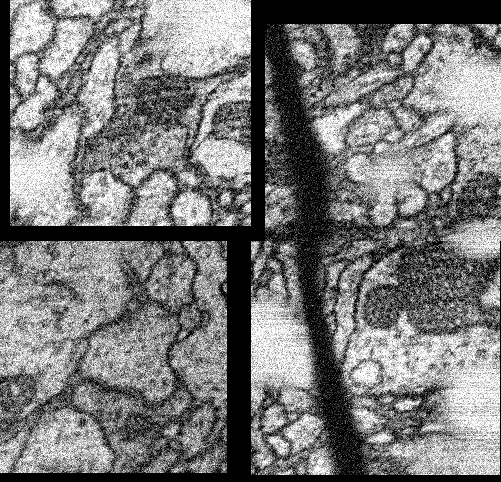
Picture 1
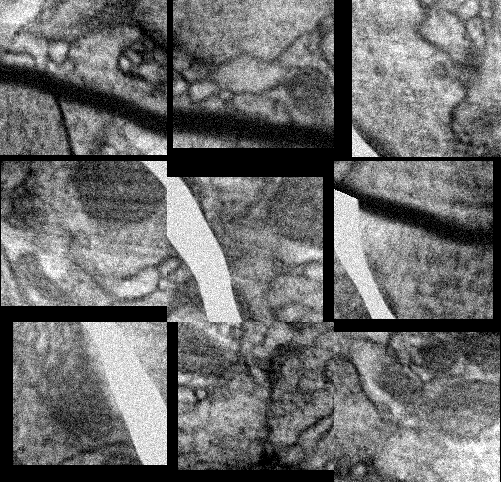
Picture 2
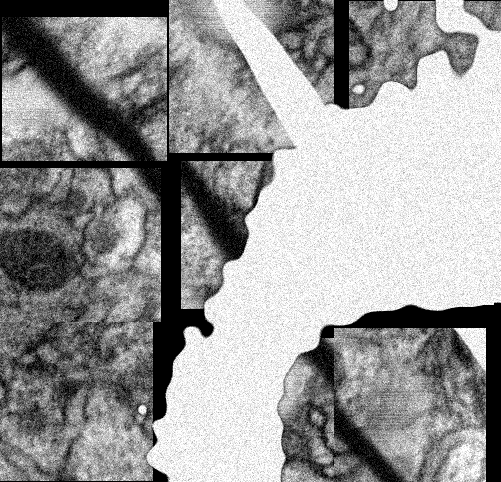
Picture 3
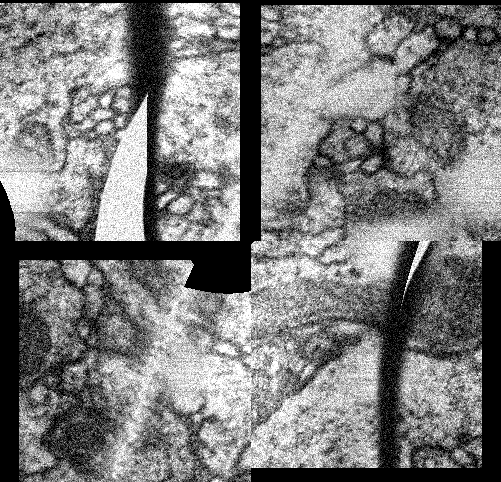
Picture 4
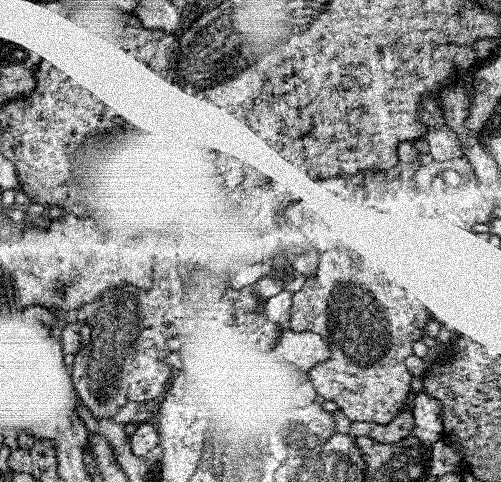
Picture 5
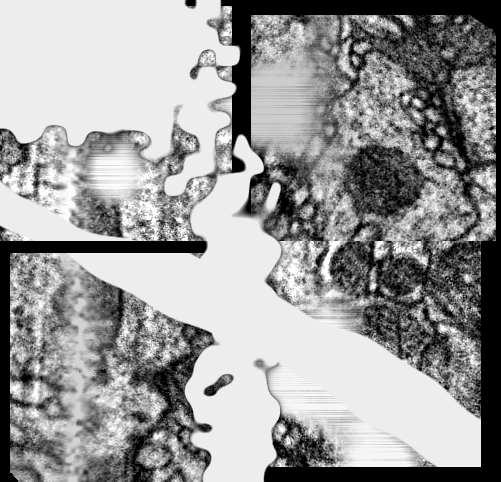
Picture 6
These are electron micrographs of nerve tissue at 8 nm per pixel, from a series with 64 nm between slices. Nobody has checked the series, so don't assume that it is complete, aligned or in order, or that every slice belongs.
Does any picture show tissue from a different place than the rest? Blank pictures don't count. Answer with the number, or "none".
1

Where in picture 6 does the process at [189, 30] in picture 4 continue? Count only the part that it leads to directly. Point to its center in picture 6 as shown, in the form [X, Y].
[300, 196]

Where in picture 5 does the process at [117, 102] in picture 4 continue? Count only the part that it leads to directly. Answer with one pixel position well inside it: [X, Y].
[396, 187]

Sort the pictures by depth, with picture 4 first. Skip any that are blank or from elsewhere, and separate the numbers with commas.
4, 3, 2, 6, 5

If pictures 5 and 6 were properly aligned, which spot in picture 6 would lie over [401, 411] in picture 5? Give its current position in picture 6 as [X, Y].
[477, 201]

